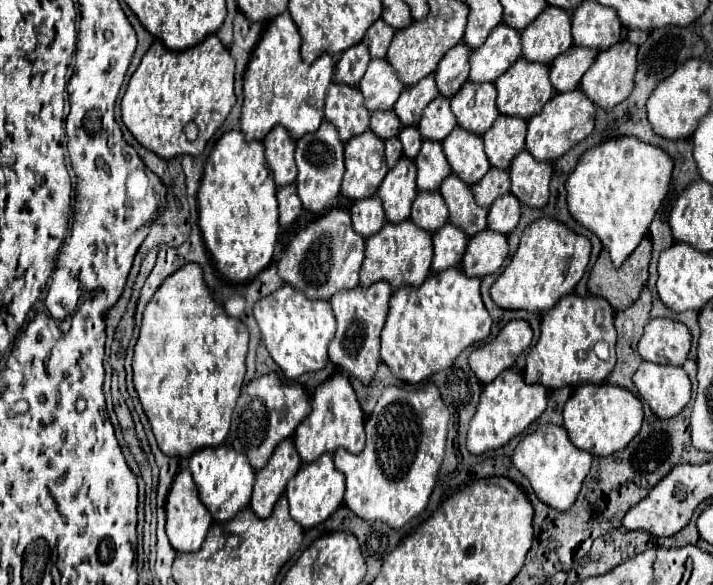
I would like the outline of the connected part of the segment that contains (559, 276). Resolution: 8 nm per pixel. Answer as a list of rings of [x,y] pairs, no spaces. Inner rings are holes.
[[[551,217],[537,219],[529,225],[529,229],[525,229],[517,253],[493,283],[491,299],[503,309],[545,313],[559,301],[559,297],[573,293],[575,285],[587,269],[589,253],[591,243],[583,235],[573,233],[565,223]]]

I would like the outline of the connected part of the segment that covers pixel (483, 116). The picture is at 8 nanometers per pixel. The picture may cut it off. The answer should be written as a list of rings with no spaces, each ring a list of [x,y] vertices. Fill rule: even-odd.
[[[467,81],[451,97],[451,109],[459,125],[463,125],[467,131],[483,135],[499,115],[495,105],[495,85]]]

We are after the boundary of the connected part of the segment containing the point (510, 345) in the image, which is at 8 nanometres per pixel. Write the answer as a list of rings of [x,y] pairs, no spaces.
[[[525,319],[509,321],[487,345],[471,351],[469,365],[481,383],[491,383],[501,371],[513,367],[515,359],[531,345],[533,331]]]

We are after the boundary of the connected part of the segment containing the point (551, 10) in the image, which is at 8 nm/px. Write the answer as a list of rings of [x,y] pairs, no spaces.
[[[547,7],[527,29],[523,37],[523,57],[527,61],[549,65],[571,45],[571,17],[557,7]]]

